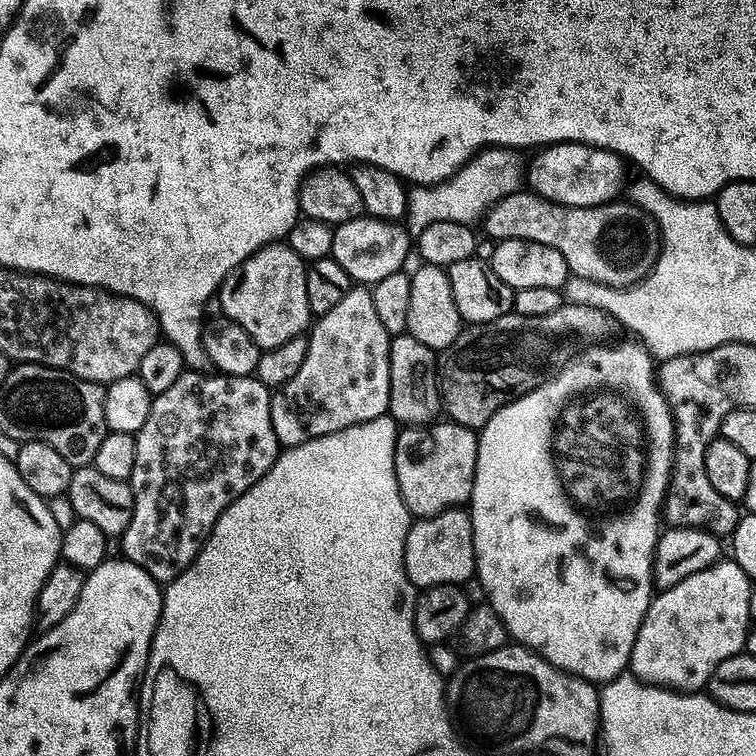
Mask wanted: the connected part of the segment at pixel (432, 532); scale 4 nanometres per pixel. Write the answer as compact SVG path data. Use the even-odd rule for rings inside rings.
M455 506L433 516L419 517L406 534L404 565L408 581L417 589L443 584L463 585L464 580L476 576L476 551L471 515L463 507Z

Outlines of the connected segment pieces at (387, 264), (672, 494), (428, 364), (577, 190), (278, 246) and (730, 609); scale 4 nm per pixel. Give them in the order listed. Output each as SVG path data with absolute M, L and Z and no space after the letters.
M367 214L345 224L335 225L332 234L331 259L346 270L353 282L360 286L377 284L386 274L401 271L410 252L410 236L403 227L387 220L377 220Z
M681 444L677 448L664 516L673 527L703 527L718 536L728 536L737 526L740 510L737 510L739 507L733 501L722 498L706 478L707 448L708 444L700 444L700 448L688 448L688 444Z
M396 334L391 337L388 357L390 358L390 398L388 399L390 415L404 426L424 426L435 421L442 405L434 371L437 357L433 349L418 342L418 338L407 334Z
M550 144L541 147L533 156L536 157L526 164L527 187L543 200L575 208L589 208L611 201L620 188L626 167L625 161L615 152L592 148L588 144Z
M277 242L258 249L240 265L234 276L236 284L225 282L220 285L224 315L238 322L238 326L242 326L242 330L246 330L262 350L282 346L282 342L301 335L313 319L306 302L307 273L306 262L294 254L287 243Z
M721 558L709 568L698 570L697 573L690 574L689 577L682 579L676 585L657 591L652 597L652 603L648 605L644 621L641 622L638 630L638 638L634 642L634 650L630 661L631 675L638 677L639 680L645 680L647 684L658 684L662 688L673 690L703 689L707 685L708 679L714 674L714 670L718 670L718 666L722 666L722 662L726 662L726 658L734 658L745 651L750 631L748 615L750 614L750 590L752 587L754 587L753 581L748 579L748 575L742 570L742 566L738 566L735 560L731 558Z

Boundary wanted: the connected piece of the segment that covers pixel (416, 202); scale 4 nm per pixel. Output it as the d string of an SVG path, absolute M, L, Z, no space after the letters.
M486 148L476 153L467 164L443 184L416 186L408 193L406 228L413 237L420 236L430 222L462 222L471 225L493 204L521 187L522 160L511 148Z

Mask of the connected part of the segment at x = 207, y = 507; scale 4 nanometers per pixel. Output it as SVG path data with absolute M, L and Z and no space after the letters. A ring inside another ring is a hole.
M185 370L181 372L168 390L155 393L146 422L142 422L142 426L134 434L136 437L136 449L134 450L134 470L130 481L132 493L134 494L134 510L122 537L122 543L124 543L123 555L127 559L134 561L138 566L146 569L157 582L173 580L175 576L182 574L182 570L186 570L186 566L192 564L192 560L200 552L200 547L208 539L220 515L242 493L250 490L250 486L254 486L254 482L258 482L258 478L262 478L270 470L270 466L274 466L277 456L282 451L282 445L280 445L278 438L274 434L274 422L270 418L272 392L264 383L256 379L255 375L226 376L223 374L211 374L212 376L207 376L207 374L208 372L204 370Z

